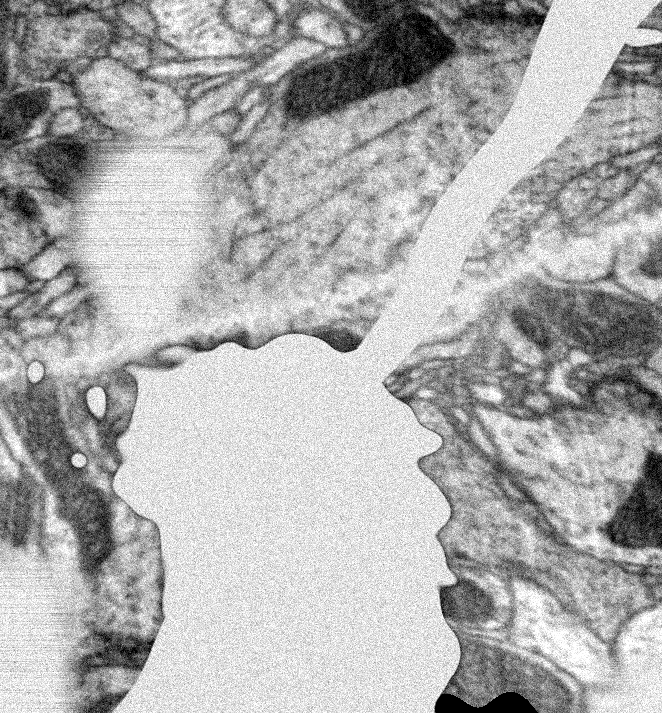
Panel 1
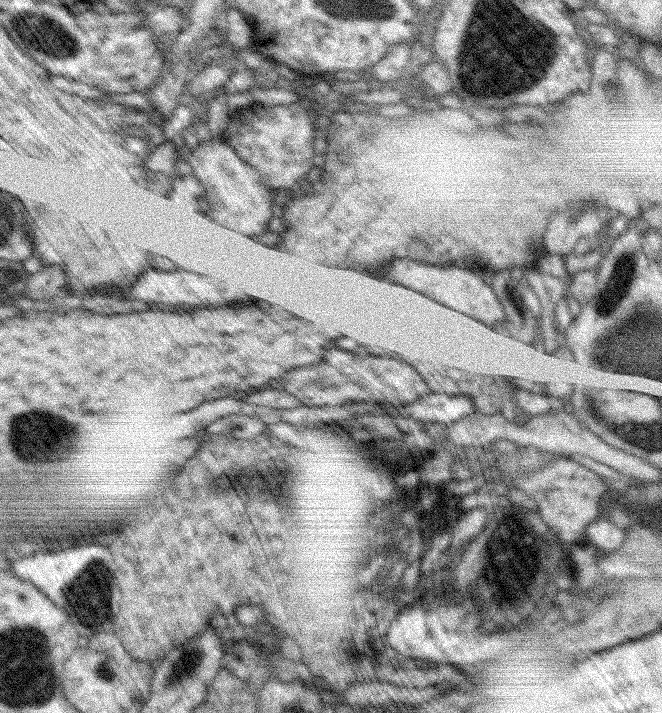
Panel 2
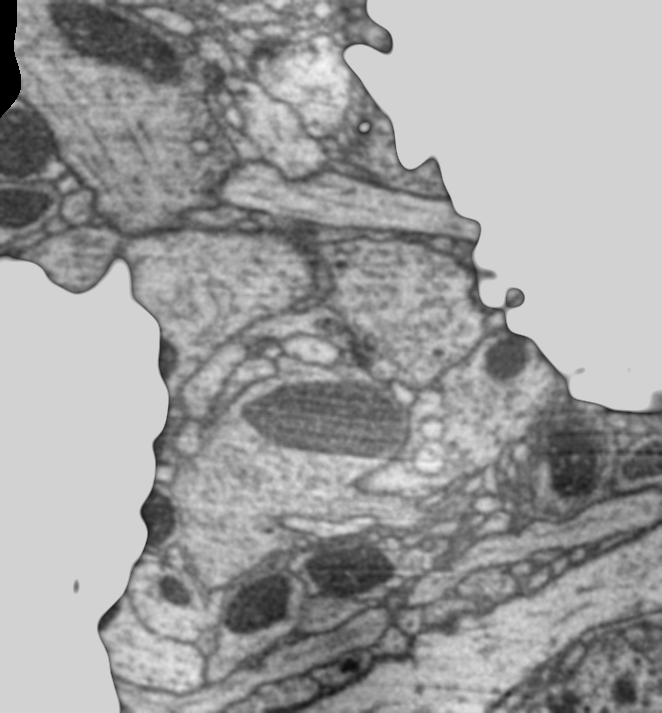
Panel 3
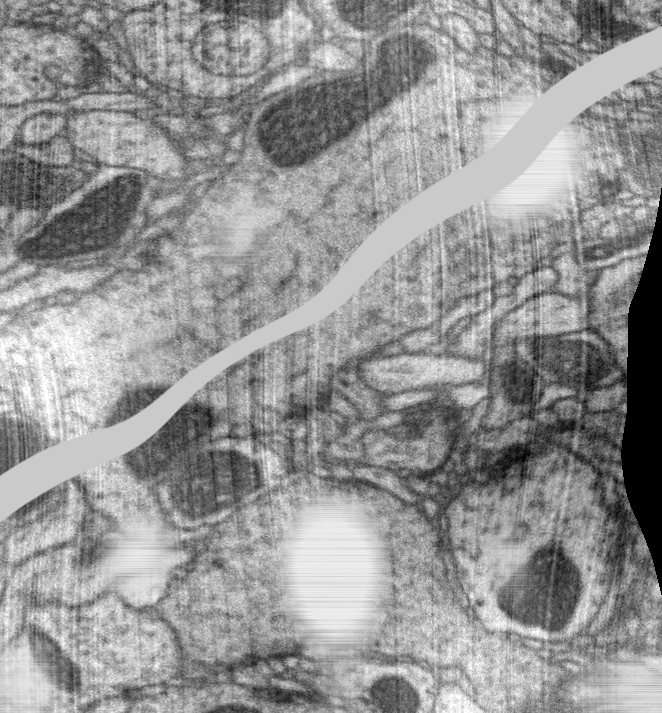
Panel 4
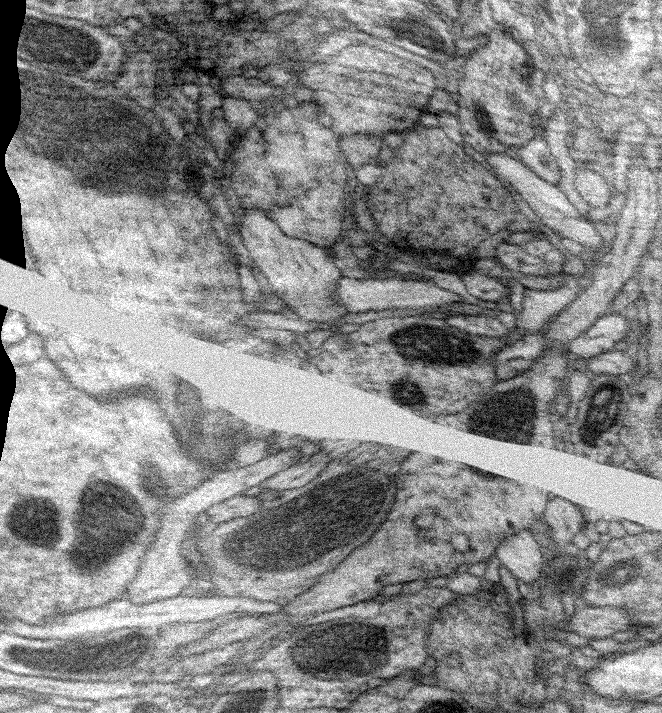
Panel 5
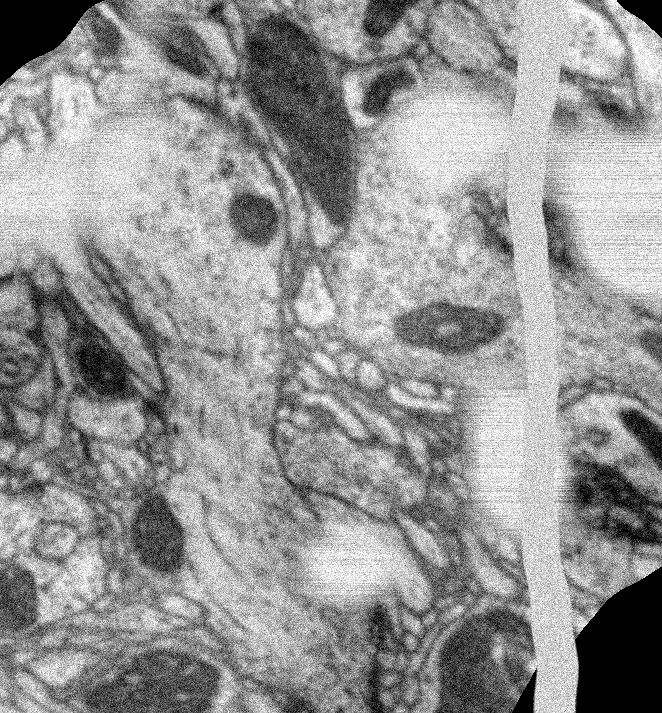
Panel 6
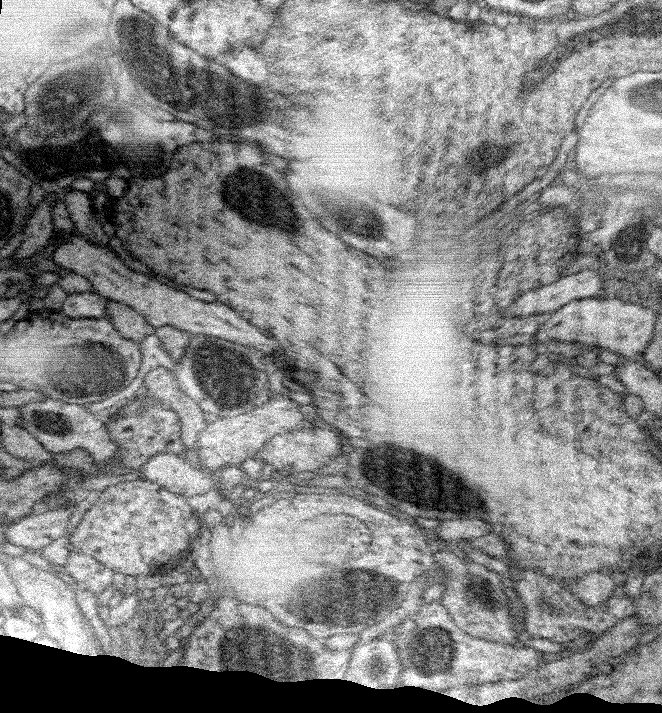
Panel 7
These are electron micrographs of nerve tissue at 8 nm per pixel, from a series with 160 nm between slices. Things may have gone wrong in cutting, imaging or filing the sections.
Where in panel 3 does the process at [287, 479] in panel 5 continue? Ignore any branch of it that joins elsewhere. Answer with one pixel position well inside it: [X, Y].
[308, 349]

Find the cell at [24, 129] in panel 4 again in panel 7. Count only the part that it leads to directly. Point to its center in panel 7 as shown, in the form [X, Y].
[186, 477]

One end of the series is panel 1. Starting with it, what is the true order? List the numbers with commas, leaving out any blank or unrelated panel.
1, 4, 7, 6, 2, 3, 5

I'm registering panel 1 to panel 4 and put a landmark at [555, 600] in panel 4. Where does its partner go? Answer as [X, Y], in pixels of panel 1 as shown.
[648, 525]

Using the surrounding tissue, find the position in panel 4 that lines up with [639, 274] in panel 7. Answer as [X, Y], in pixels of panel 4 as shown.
[522, 362]

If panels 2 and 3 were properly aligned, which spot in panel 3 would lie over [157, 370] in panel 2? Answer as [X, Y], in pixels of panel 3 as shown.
[228, 300]

